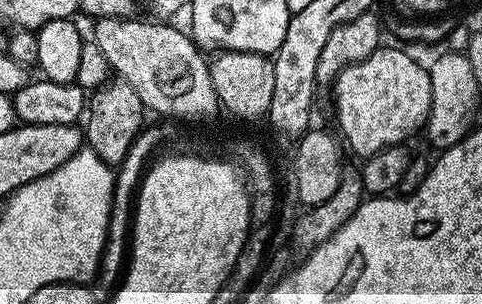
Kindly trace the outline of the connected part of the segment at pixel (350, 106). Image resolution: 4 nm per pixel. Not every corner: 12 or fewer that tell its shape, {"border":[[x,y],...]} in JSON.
{"border":[[379,47],[332,82],[359,158],[409,142],[432,83],[402,47]]}

